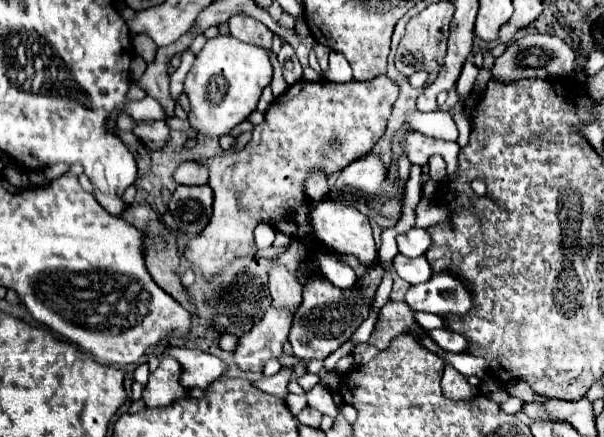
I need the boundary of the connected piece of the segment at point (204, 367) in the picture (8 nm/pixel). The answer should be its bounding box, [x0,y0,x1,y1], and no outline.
[164,346,226,388]

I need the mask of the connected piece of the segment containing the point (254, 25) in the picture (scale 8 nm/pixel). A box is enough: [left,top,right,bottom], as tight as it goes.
[228,16,274,50]

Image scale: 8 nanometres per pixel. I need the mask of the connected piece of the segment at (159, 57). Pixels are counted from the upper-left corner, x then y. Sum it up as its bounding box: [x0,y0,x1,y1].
[138,48,174,118]

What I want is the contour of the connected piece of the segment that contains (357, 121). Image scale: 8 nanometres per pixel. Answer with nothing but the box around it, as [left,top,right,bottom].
[186,76,400,286]

